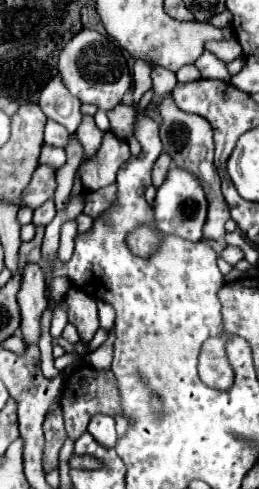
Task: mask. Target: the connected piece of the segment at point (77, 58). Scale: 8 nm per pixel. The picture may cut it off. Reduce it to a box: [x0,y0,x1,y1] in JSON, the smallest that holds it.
[58,29,132,131]

